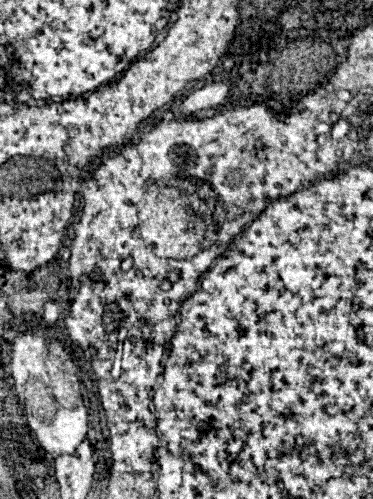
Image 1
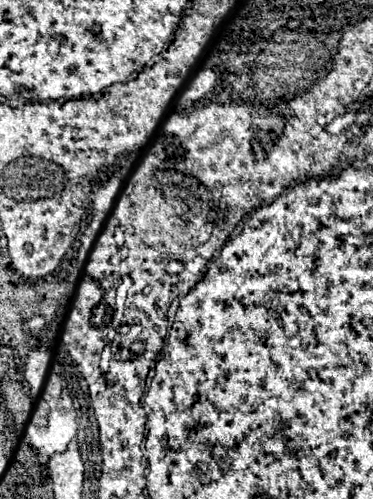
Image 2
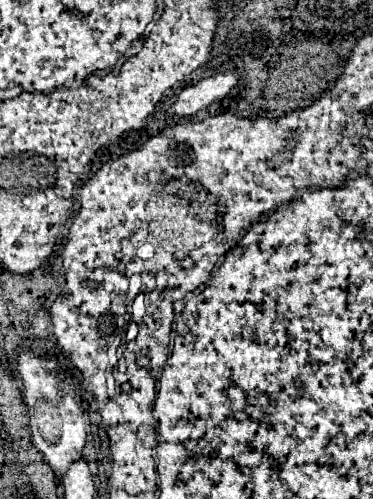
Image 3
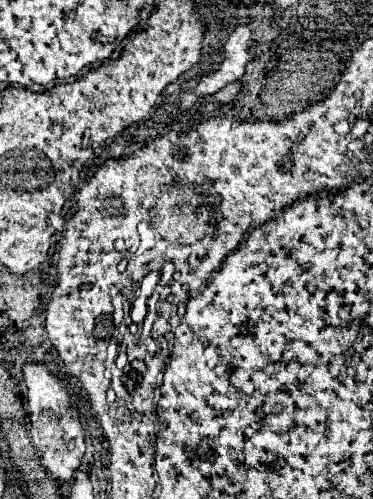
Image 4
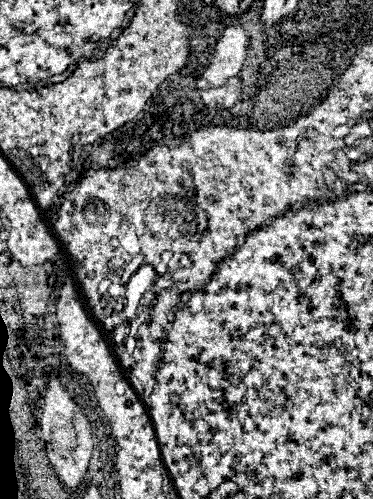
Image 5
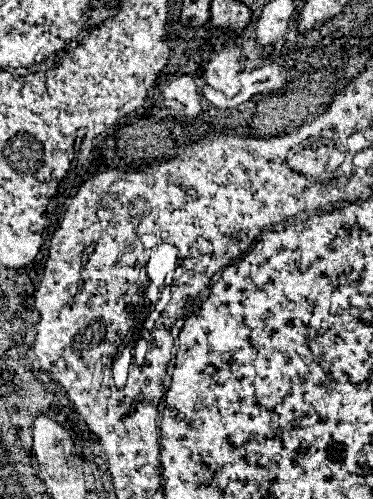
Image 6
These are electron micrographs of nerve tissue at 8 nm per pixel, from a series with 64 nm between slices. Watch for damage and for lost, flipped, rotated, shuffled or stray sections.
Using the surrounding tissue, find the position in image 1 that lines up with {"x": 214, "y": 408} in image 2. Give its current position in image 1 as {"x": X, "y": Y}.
{"x": 222, "y": 413}

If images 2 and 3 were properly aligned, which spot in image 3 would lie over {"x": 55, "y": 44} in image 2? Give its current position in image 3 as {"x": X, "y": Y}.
{"x": 46, "y": 39}

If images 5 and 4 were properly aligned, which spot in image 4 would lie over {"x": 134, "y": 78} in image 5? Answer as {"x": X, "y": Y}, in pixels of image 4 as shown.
{"x": 140, "y": 75}

